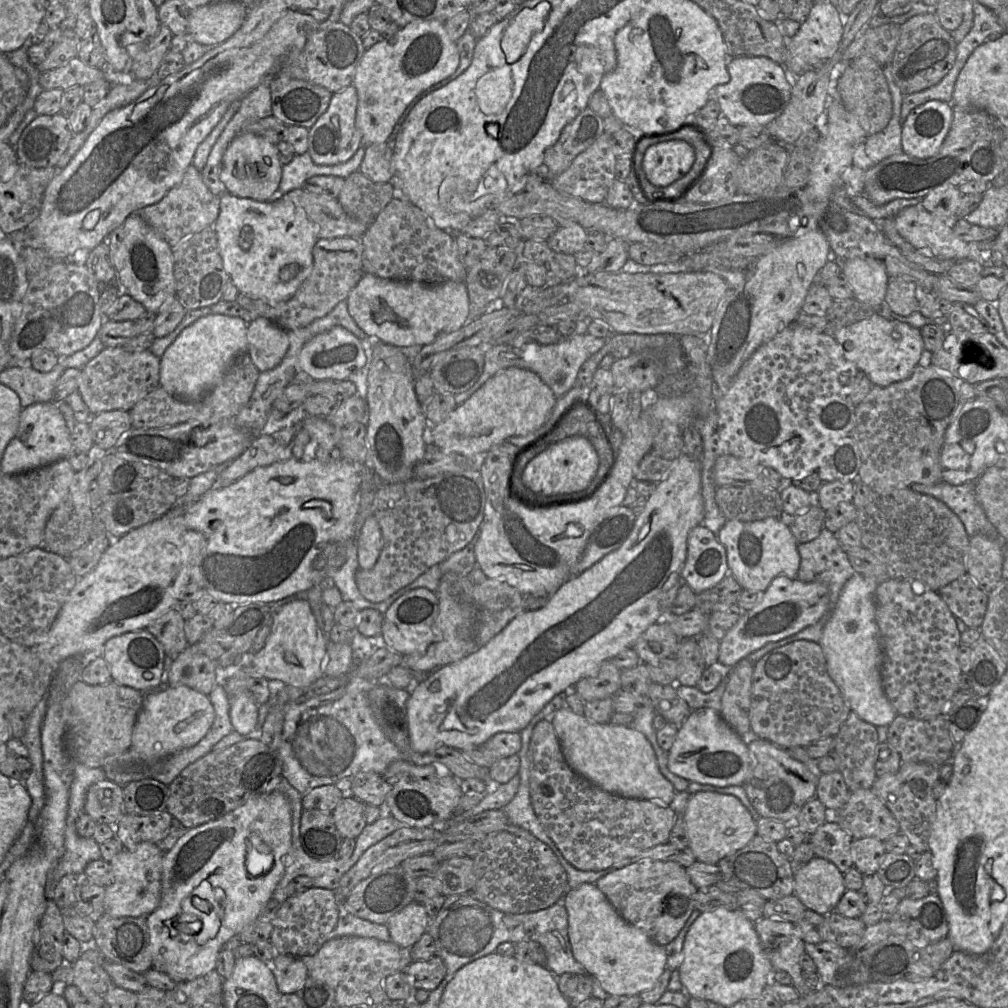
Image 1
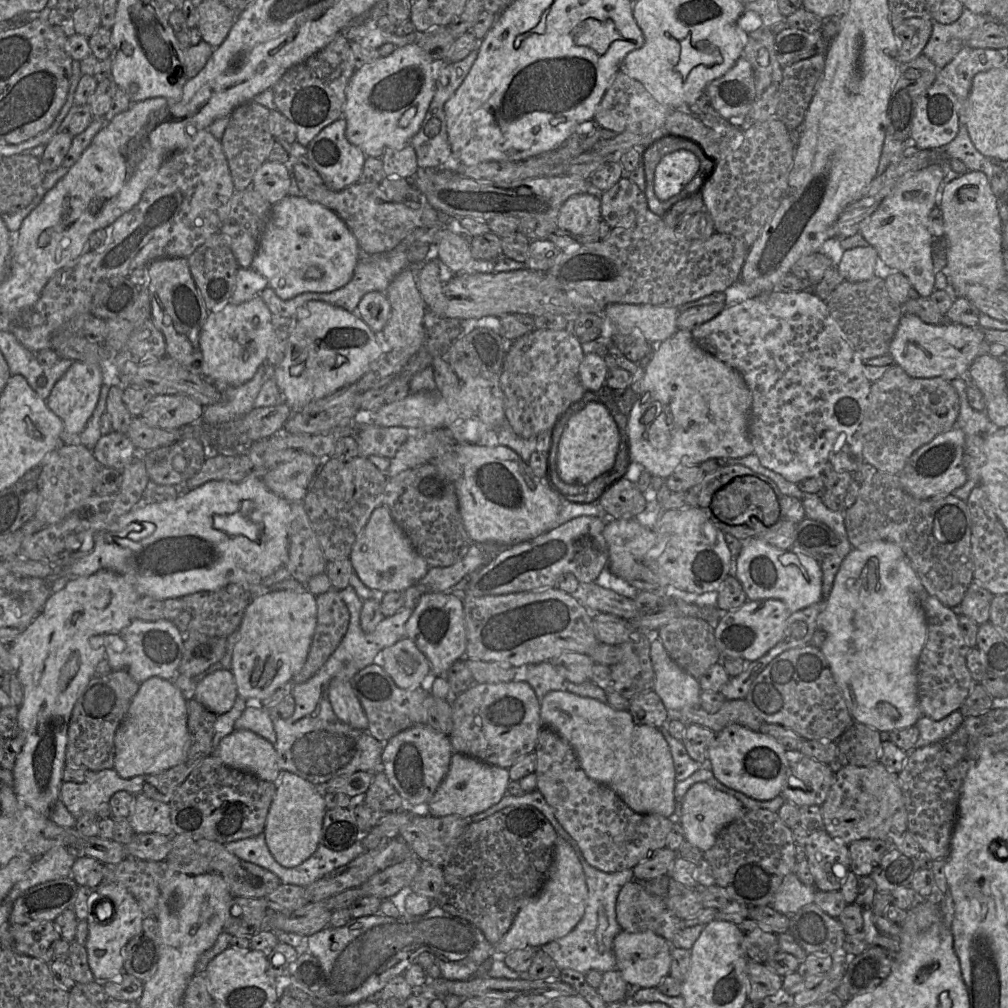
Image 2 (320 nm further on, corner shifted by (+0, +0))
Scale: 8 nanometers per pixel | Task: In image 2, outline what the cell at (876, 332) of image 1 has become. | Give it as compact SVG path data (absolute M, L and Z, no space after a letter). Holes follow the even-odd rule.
M904 313L890 343L888 354L911 377L942 377L951 381L960 378L978 356L987 354L989 345L983 329L979 326L969 327L949 321L934 325L922 321L916 315Z

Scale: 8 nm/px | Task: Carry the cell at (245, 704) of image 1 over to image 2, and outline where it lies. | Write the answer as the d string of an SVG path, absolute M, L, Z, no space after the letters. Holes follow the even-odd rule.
M274 591L254 596L244 612L232 655L231 671L237 693L247 701L261 702L292 681L306 663L317 625L317 596L308 591Z

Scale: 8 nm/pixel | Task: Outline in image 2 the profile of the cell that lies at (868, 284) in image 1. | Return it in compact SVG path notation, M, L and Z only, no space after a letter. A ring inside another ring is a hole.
M871 245L851 248L844 251L837 270L845 281L866 281L875 276L878 258L876 249Z

